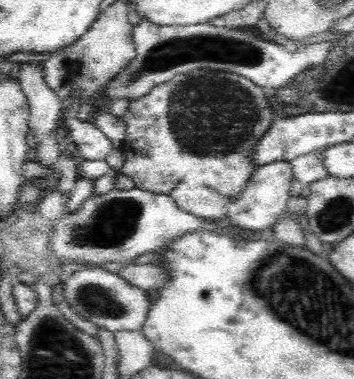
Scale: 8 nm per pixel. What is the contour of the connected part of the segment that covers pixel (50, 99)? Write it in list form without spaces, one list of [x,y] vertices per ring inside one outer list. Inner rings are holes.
[[[19,64],[19,79],[22,92],[26,95],[29,108],[29,130],[33,132],[35,136],[35,148],[31,154],[33,159],[42,166],[57,165],[58,158],[60,158],[60,146],[58,145],[57,138],[61,133],[56,132],[58,128],[58,120],[62,114],[62,100],[56,91],[46,85],[46,79],[44,79],[44,69],[40,64]]]

